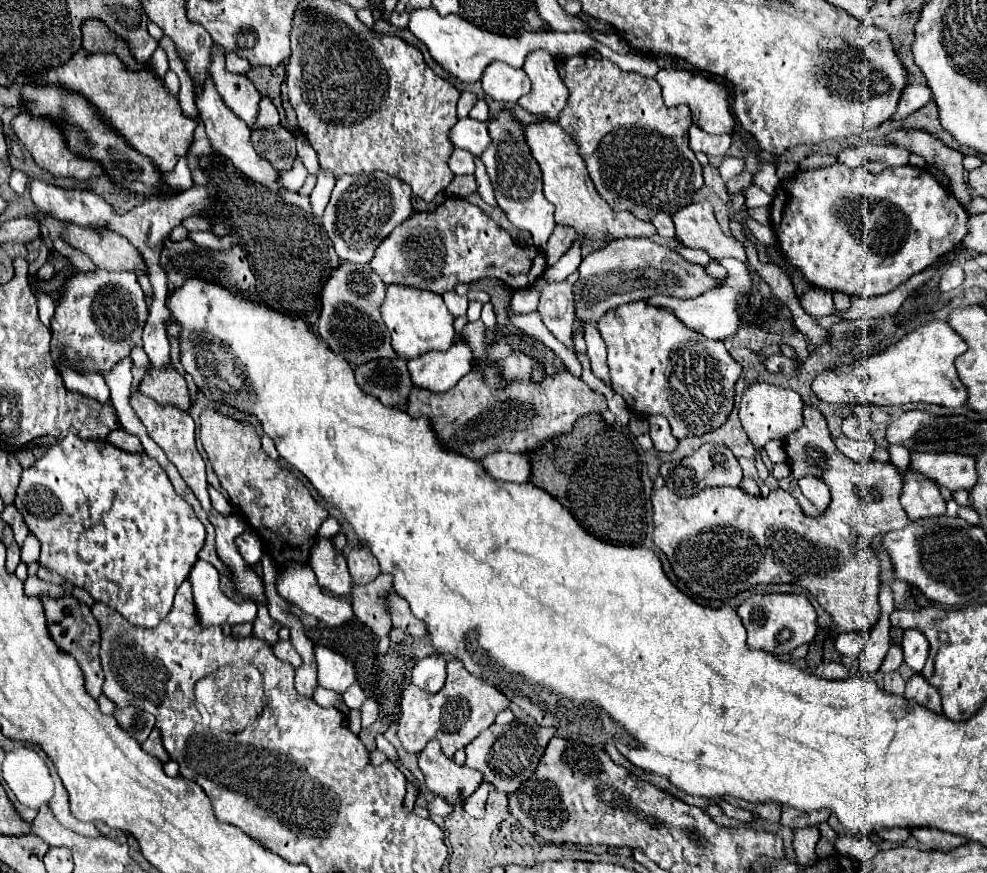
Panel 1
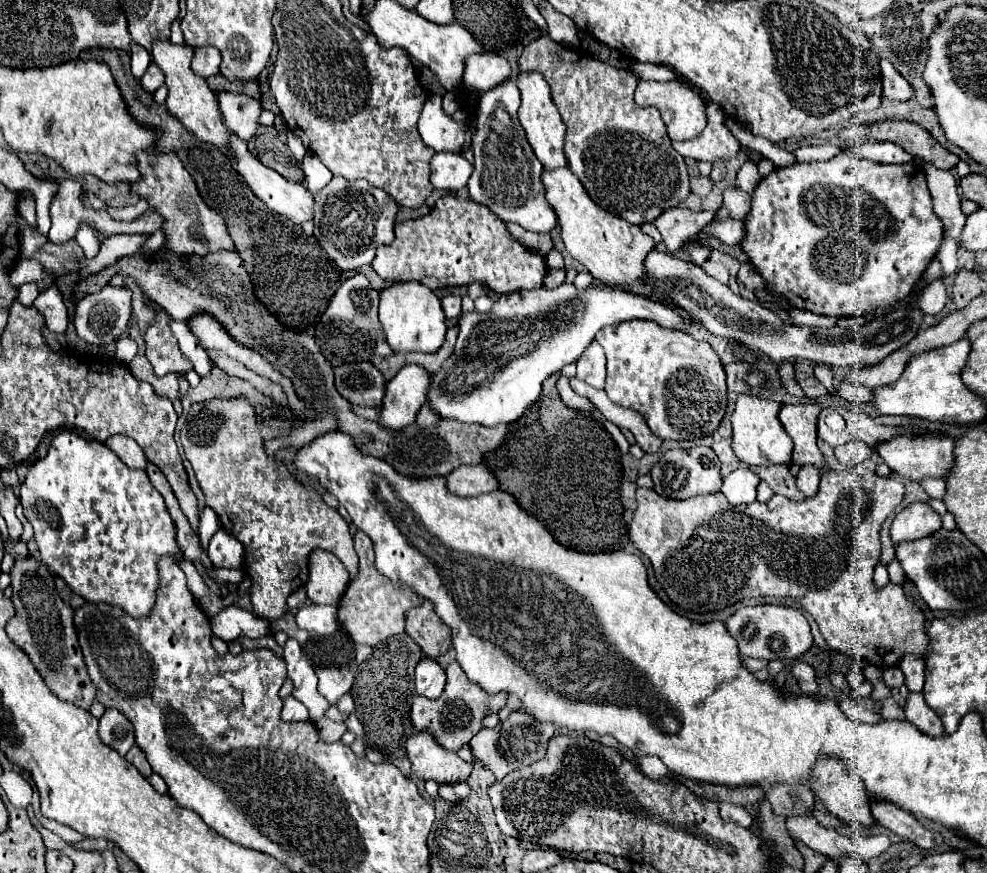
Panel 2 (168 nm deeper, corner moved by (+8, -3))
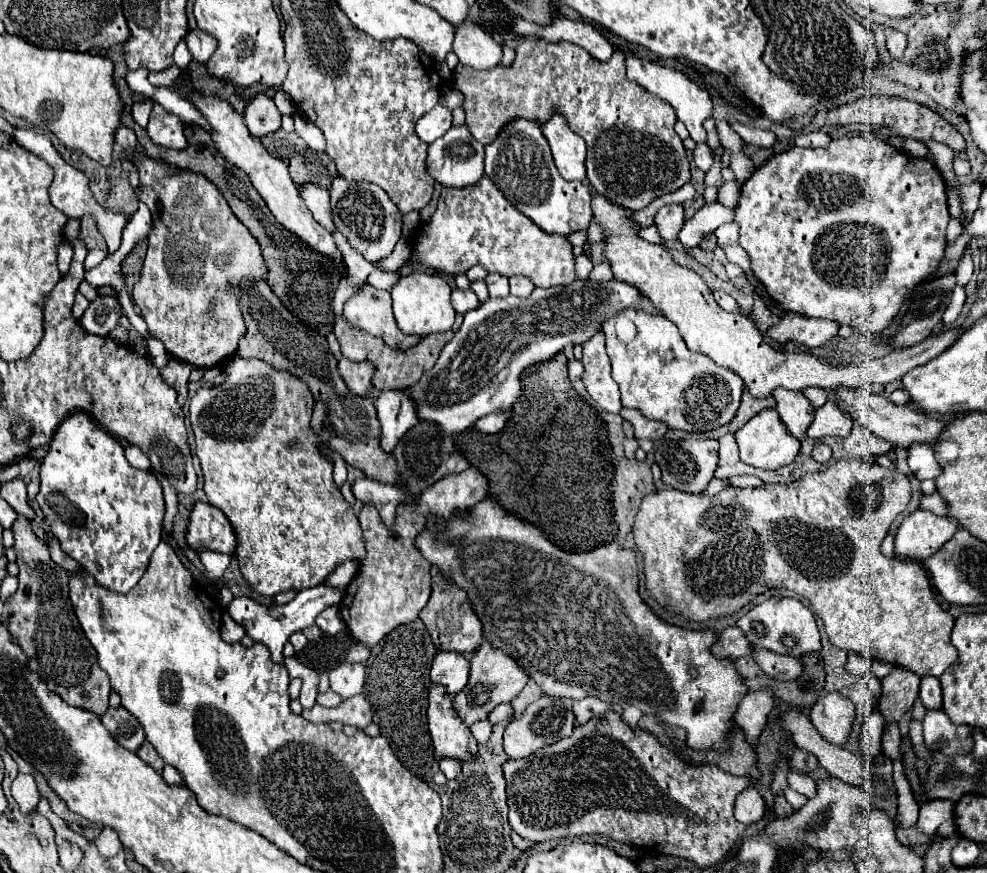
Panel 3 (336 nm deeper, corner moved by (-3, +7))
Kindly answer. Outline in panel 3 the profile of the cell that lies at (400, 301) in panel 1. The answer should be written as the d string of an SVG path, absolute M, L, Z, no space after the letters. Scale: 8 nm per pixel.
M410 273L408 277L400 277L400 281L390 289L392 293L392 307L394 317L398 321L398 327L406 335L418 335L426 337L430 333L444 333L450 331L454 325L456 311L450 303L450 287L440 275L428 275L428 273Z

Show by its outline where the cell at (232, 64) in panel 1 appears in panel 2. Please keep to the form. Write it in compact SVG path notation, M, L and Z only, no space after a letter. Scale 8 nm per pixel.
M195 47L193 51L193 61L191 69L201 75L201 77L211 77L219 73L219 63L221 63L221 53L215 47Z

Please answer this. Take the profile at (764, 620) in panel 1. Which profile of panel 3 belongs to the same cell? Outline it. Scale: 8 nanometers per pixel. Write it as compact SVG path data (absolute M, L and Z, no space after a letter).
M770 597L768 601L752 607L736 623L754 647L762 647L780 655L800 657L810 651L820 651L820 633L812 611L794 597Z

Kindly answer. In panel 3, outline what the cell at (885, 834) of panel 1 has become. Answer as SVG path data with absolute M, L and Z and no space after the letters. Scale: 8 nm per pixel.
M788 773L788 783L794 791L806 795L808 799L812 799L816 795L816 781L808 775L796 775L796 773Z

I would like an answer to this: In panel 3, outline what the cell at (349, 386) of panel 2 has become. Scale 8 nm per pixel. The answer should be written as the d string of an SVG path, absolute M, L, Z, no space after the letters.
M340 359L338 361L338 373L346 381L348 389L360 397L368 395L372 391L372 377L374 377L374 367L370 361L350 361L350 359Z

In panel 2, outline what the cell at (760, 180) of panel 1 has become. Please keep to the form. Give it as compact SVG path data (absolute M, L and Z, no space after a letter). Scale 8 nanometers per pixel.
M707 103L707 127L705 131L691 141L673 141L673 149L683 157L715 161L715 159L733 159L739 151L739 143L731 131L723 125L723 109L717 103Z

